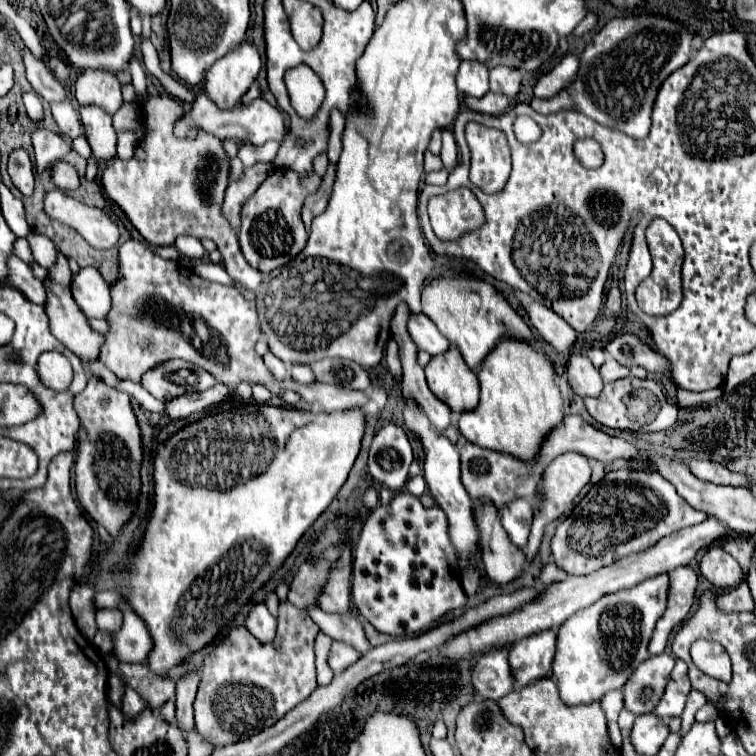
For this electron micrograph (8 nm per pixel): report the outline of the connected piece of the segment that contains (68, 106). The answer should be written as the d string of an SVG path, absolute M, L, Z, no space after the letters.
M64 99L64 101L60 101L60 103L54 103L54 105L50 105L50 109L52 109L54 121L56 121L58 127L60 127L60 133L64 133L64 135L68 135L68 137L72 137L72 139L76 139L76 137L82 133L78 111L76 111L76 107L72 105L70 99Z

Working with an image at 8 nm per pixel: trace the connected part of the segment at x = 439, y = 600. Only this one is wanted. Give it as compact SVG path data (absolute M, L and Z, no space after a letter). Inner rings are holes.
M398 493L390 505L378 505L368 515L358 545L354 549L352 599L360 615L366 617L366 621L370 621L380 633L402 637L402 639L426 633L434 627L438 619L446 617L450 611L466 607L464 603L466 595L458 581L456 551L448 537L446 515L438 505L426 509L418 497L410 493Z

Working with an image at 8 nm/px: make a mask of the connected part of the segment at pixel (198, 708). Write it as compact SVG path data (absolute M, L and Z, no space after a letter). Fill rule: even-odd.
M286 599L280 601L274 641L260 643L246 627L232 627L220 641L216 639L204 655L202 679L194 701L196 729L214 747L224 747L272 727L292 707L308 699L316 689L314 639L318 631L316 623L304 619Z

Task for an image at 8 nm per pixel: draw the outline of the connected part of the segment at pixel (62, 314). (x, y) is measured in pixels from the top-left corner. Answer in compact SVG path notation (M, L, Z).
M60 253L58 255L58 263L52 267L46 283L46 293L48 293L48 303L46 303L46 315L50 317L50 329L52 335L62 341L72 353L76 353L82 363L94 361L100 355L100 347L104 343L104 335L96 333L90 325L88 325L88 317L80 311L80 307L76 307L76 301L72 299L72 271L68 267L68 259Z

